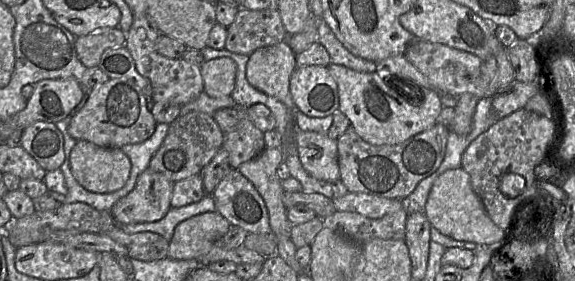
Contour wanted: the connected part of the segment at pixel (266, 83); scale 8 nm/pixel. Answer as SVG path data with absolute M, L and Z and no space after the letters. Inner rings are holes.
M284 41L255 50L246 65L249 84L283 102L292 113L296 108L290 94L290 78L298 67L296 55Z

